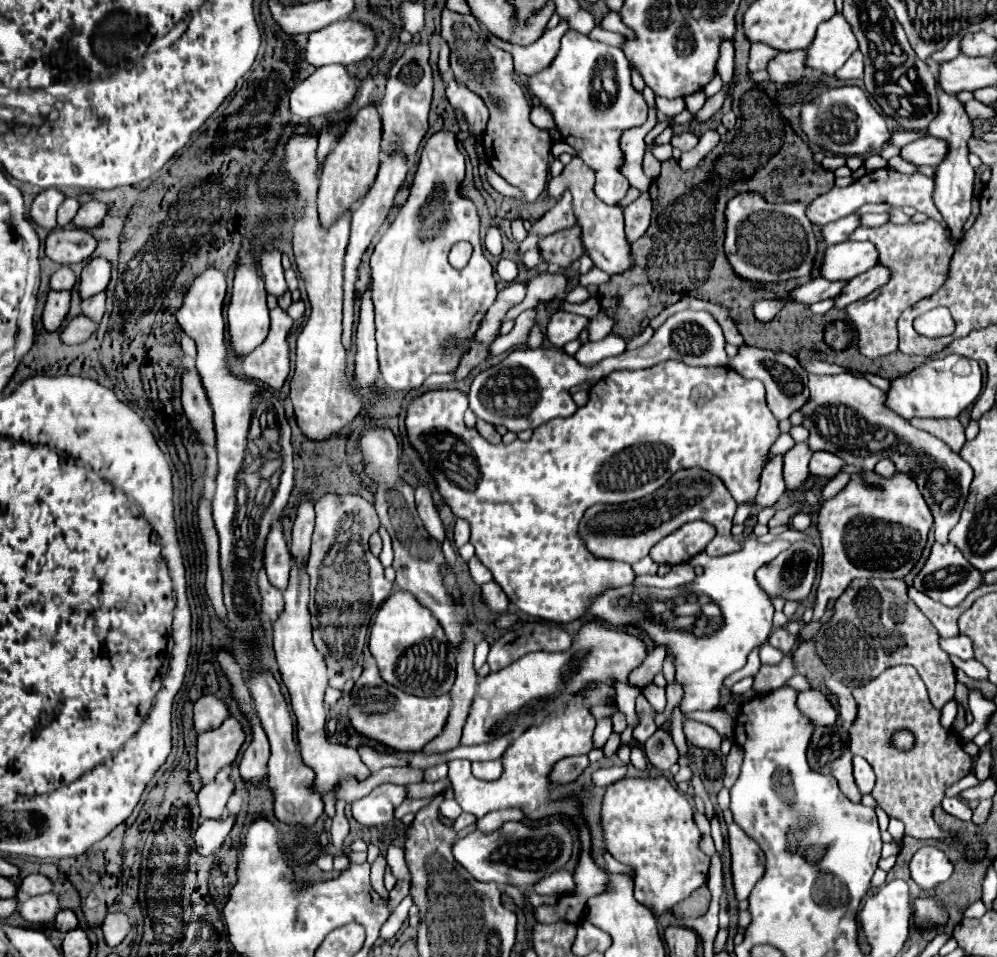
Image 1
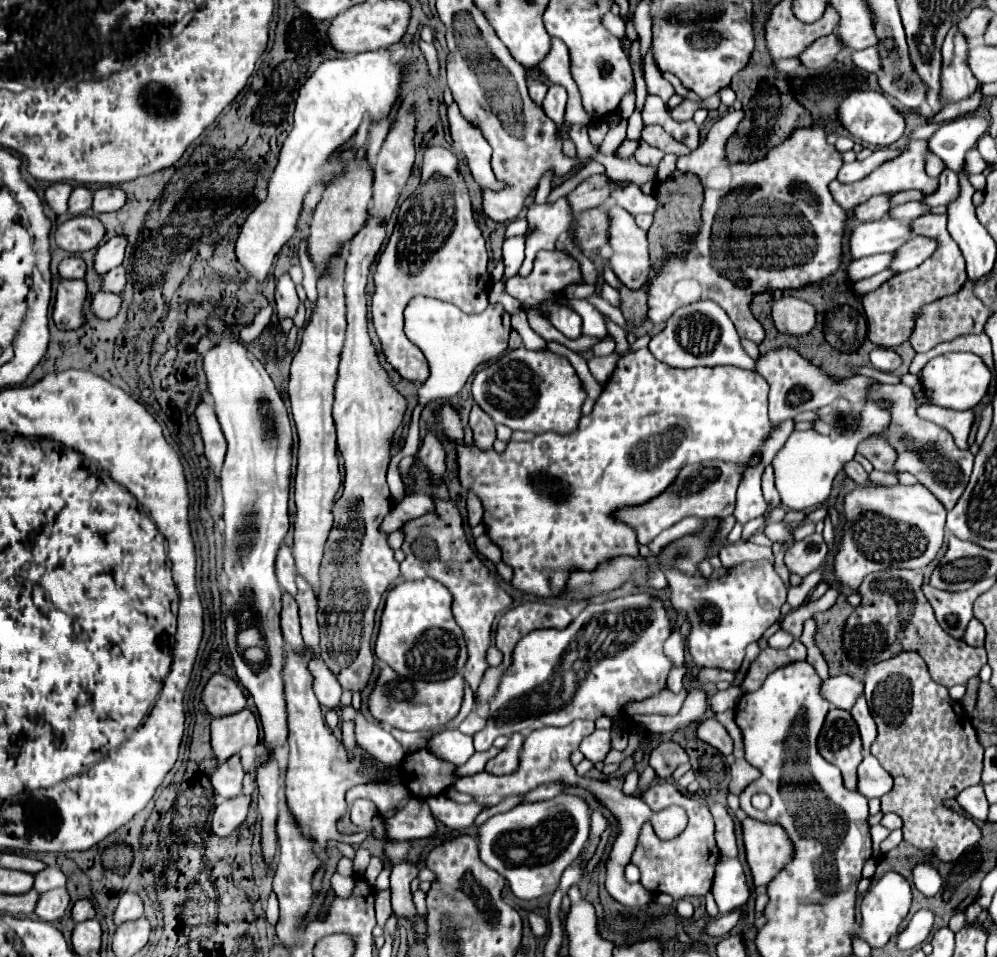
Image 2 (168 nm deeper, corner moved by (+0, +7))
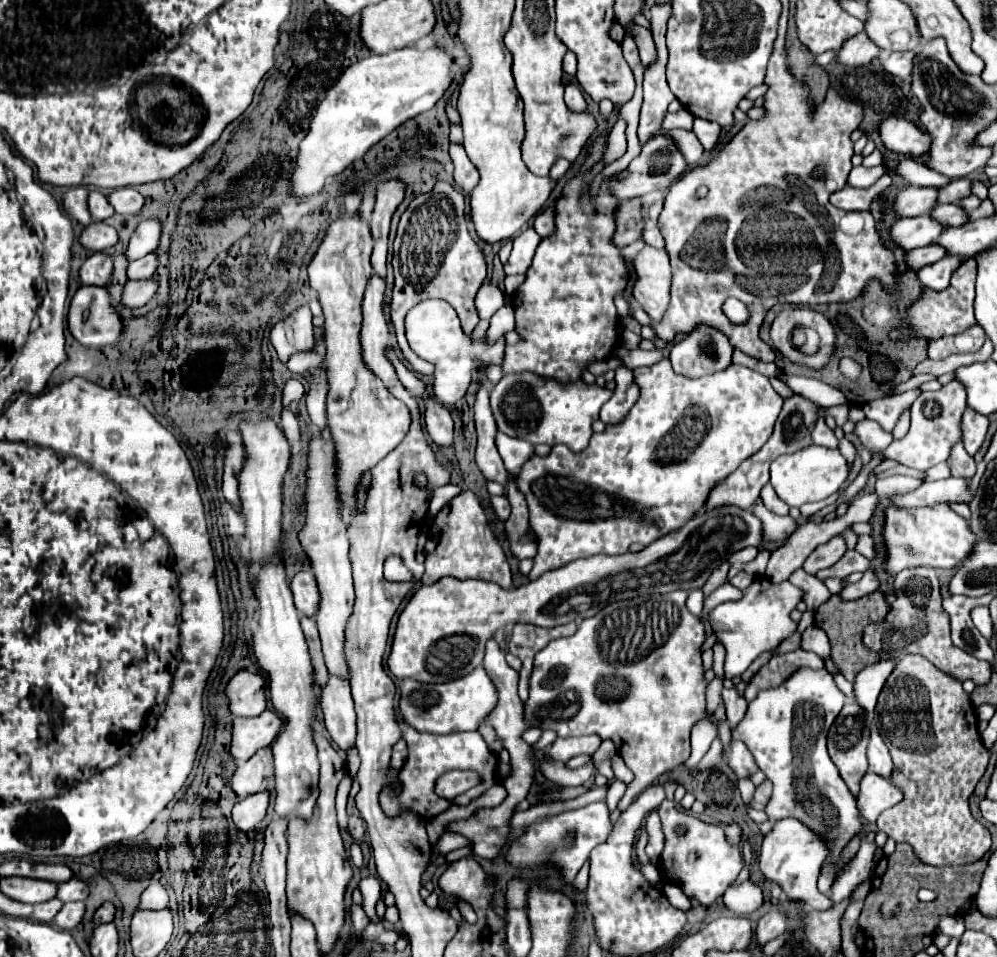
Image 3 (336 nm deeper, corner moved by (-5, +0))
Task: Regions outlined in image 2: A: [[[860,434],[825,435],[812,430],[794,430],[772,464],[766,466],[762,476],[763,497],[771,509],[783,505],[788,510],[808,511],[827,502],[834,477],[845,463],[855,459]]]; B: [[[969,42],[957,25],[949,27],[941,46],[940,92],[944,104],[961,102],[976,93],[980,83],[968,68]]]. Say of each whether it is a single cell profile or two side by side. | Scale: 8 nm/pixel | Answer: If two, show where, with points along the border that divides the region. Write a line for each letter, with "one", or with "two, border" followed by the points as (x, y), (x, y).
A: two, border (772, 465), (774, 485), (781, 504)
B: one

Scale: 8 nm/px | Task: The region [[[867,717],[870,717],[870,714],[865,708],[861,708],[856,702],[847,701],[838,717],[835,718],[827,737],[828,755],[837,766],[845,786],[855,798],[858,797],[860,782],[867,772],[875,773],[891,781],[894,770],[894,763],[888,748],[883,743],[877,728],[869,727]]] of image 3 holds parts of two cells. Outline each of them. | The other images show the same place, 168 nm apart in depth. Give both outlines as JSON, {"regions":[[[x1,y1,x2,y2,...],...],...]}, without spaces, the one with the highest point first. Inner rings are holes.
{"regions":[[[847,701,838,717,835,718,827,737,828,755,837,766,845,786,855,798,860,792,860,782,868,772,867,748,873,727,869,727,867,717,870,717,870,714,865,708,861,708,856,702]],[[873,728,867,748,868,772,892,780,894,763,877,728]]]}

